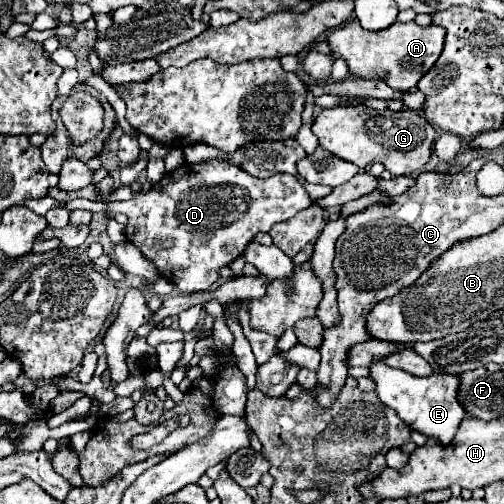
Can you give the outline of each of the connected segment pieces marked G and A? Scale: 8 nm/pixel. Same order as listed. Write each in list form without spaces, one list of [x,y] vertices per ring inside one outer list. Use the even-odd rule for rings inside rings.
[[[367,106],[325,108],[313,120],[311,130],[319,138],[319,146],[337,158],[353,162],[359,168],[381,162],[393,176],[421,172],[431,156],[435,142],[435,130],[413,110],[401,110],[395,114],[395,118],[389,118]]]
[[[351,18],[347,24],[335,28],[327,42],[331,46],[331,56],[345,60],[349,72],[357,78],[379,78],[387,82],[391,88],[411,90],[423,78],[423,74],[435,64],[439,52],[443,50],[445,32],[439,26],[421,28],[415,22],[395,22],[389,28],[371,32],[361,28],[361,24]]]

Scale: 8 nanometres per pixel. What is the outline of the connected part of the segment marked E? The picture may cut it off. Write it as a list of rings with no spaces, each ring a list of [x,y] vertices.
[[[385,360],[371,362],[369,370],[371,370],[371,378],[375,382],[375,392],[377,392],[379,400],[385,406],[393,408],[409,428],[419,430],[427,436],[433,436],[441,444],[449,444],[453,440],[461,420],[465,418],[465,410],[457,402],[457,386],[459,386],[457,376],[431,374],[427,378],[419,378],[419,376],[403,372],[401,368],[387,366]]]

